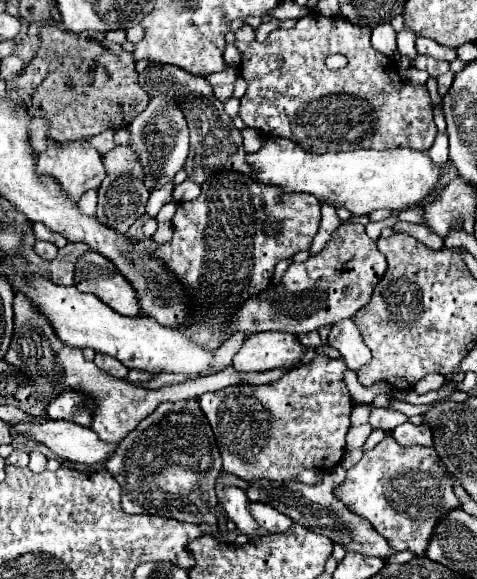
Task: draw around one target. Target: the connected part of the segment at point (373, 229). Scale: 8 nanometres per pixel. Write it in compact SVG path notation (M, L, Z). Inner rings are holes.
M396 218L382 220L382 222L368 222L368 226L366 226L366 230L368 230L368 236L370 236L372 240L378 240L378 236L380 236L380 230L382 230L382 228L386 228L386 226L392 226L394 222L396 222Z

